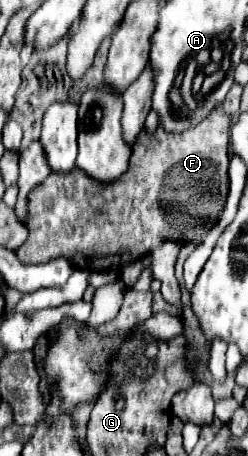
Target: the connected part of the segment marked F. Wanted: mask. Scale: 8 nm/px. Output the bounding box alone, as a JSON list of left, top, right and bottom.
[17,113,229,271]

